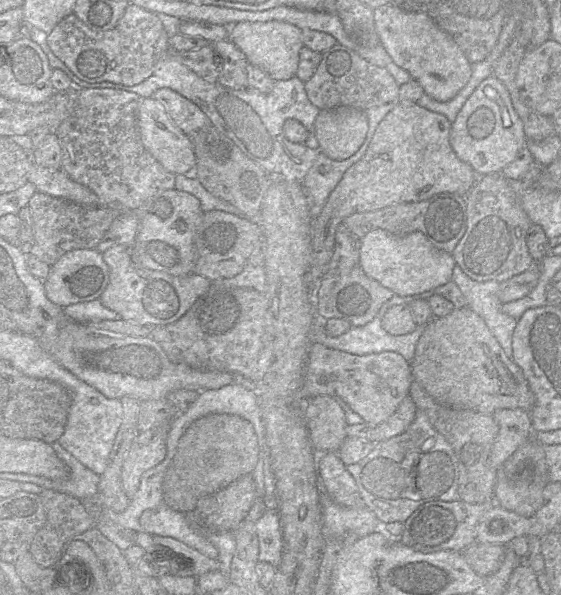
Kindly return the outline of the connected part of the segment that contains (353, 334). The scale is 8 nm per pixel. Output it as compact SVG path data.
M378 314L364 326L352 327L346 333L337 337L328 335L324 329L326 319L315 318L313 341L320 344L355 355L367 355L384 351L393 351L411 362L415 355L417 342L424 330L424 326L408 334L394 336L382 327L382 318Z

